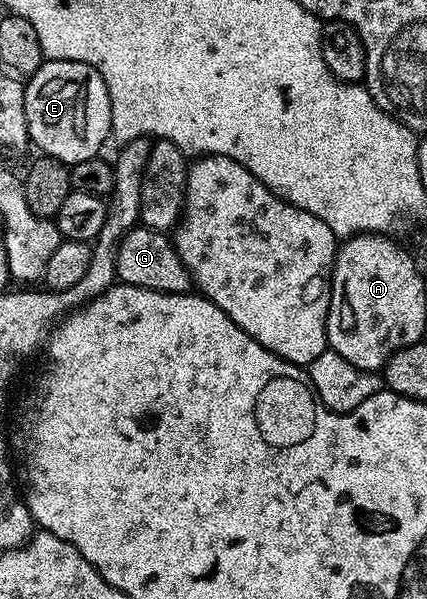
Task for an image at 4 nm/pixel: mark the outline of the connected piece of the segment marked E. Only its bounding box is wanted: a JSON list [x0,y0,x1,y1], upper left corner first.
[25,60,111,166]

